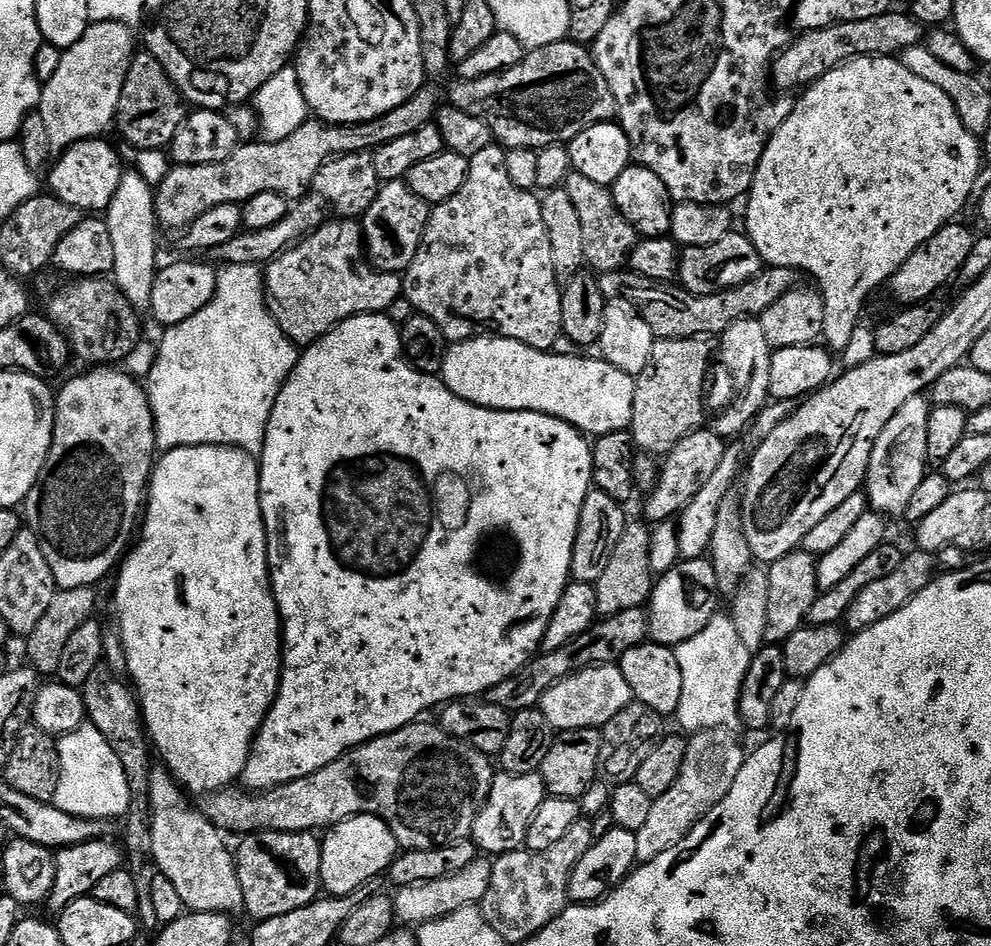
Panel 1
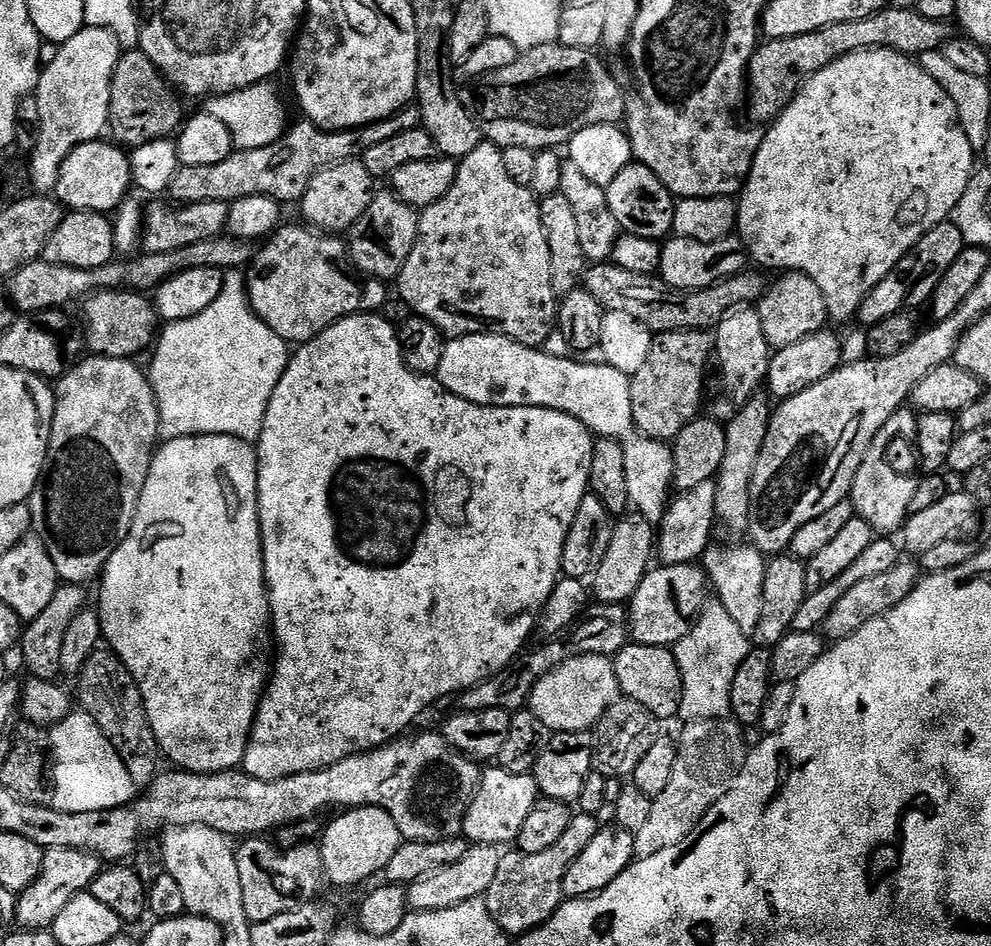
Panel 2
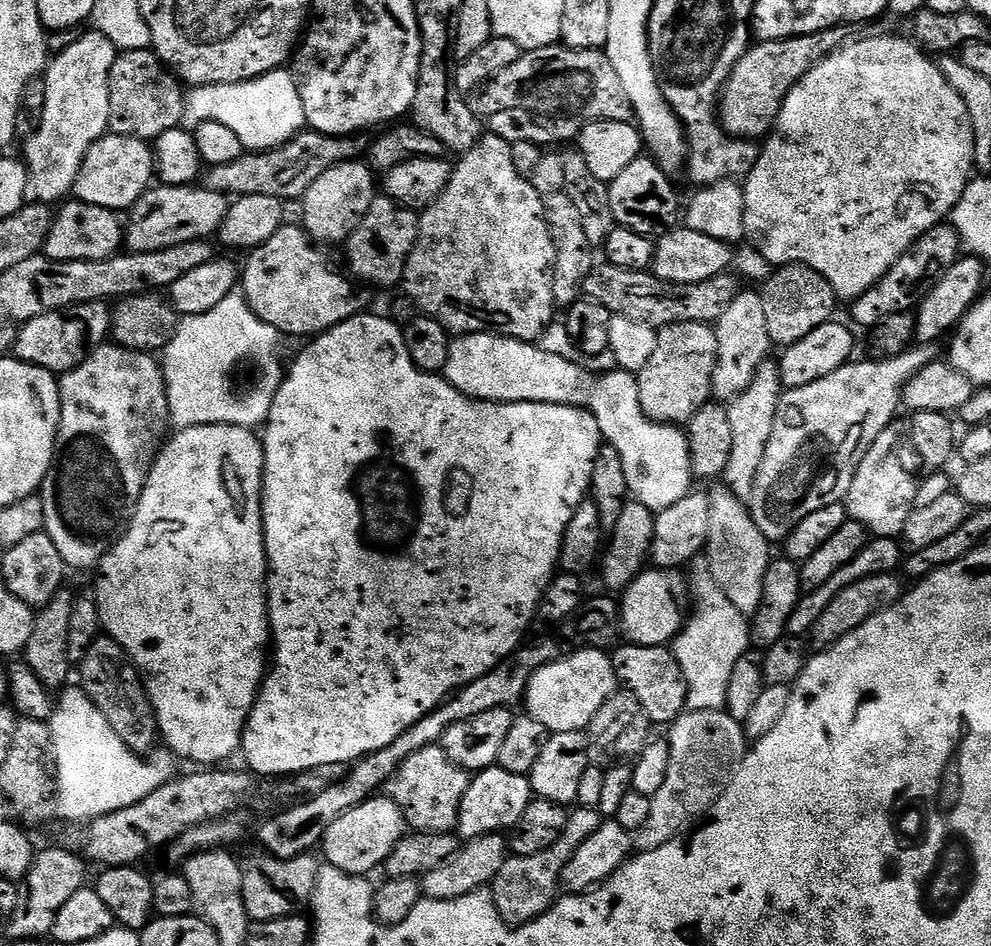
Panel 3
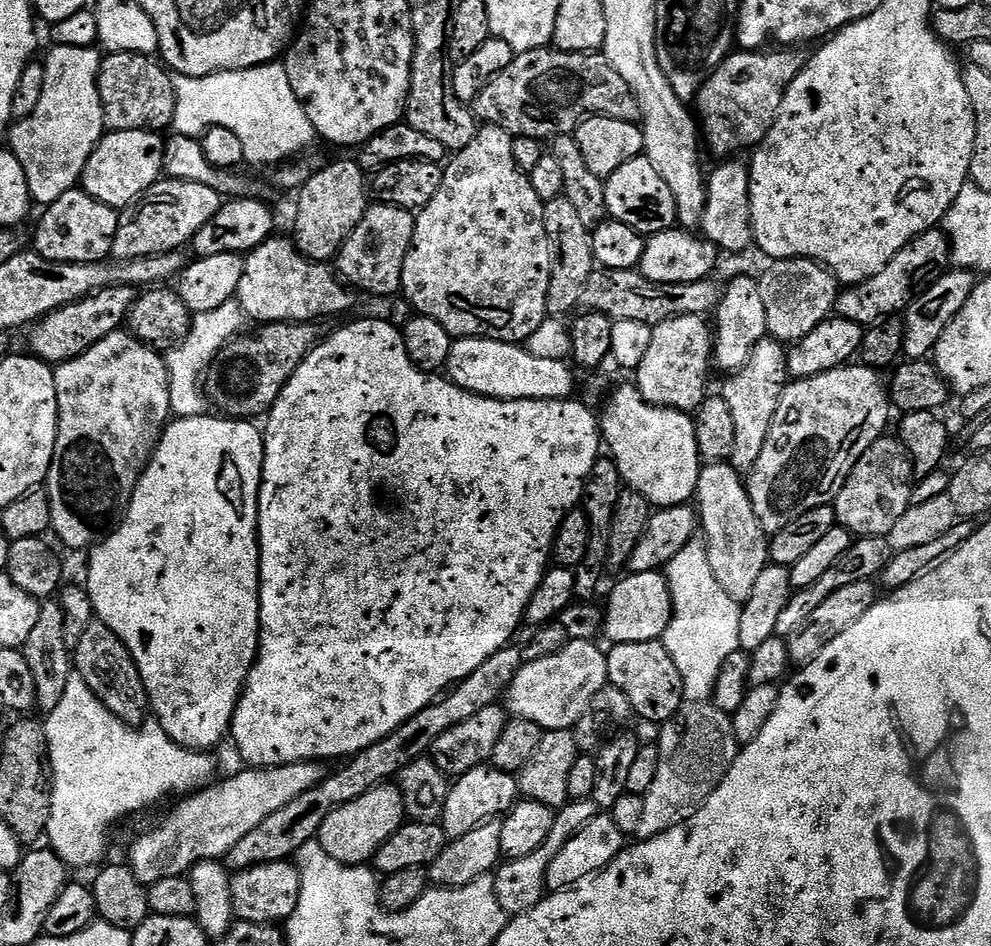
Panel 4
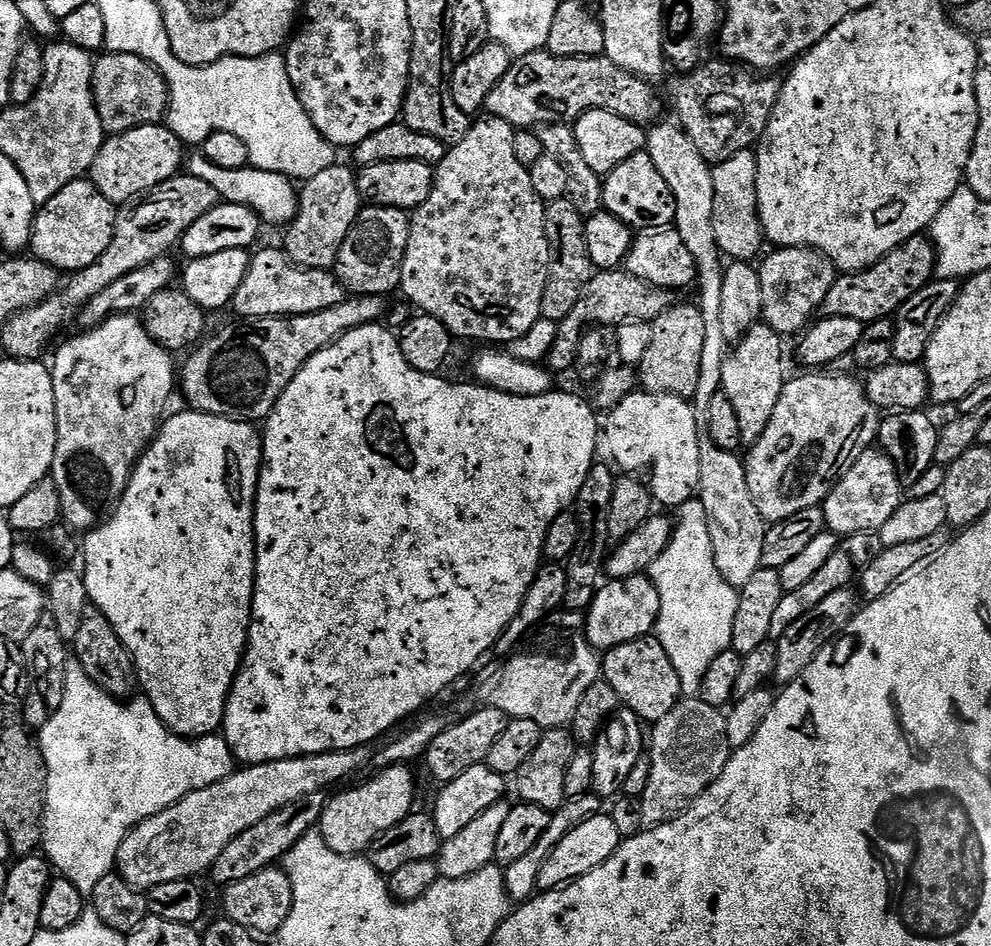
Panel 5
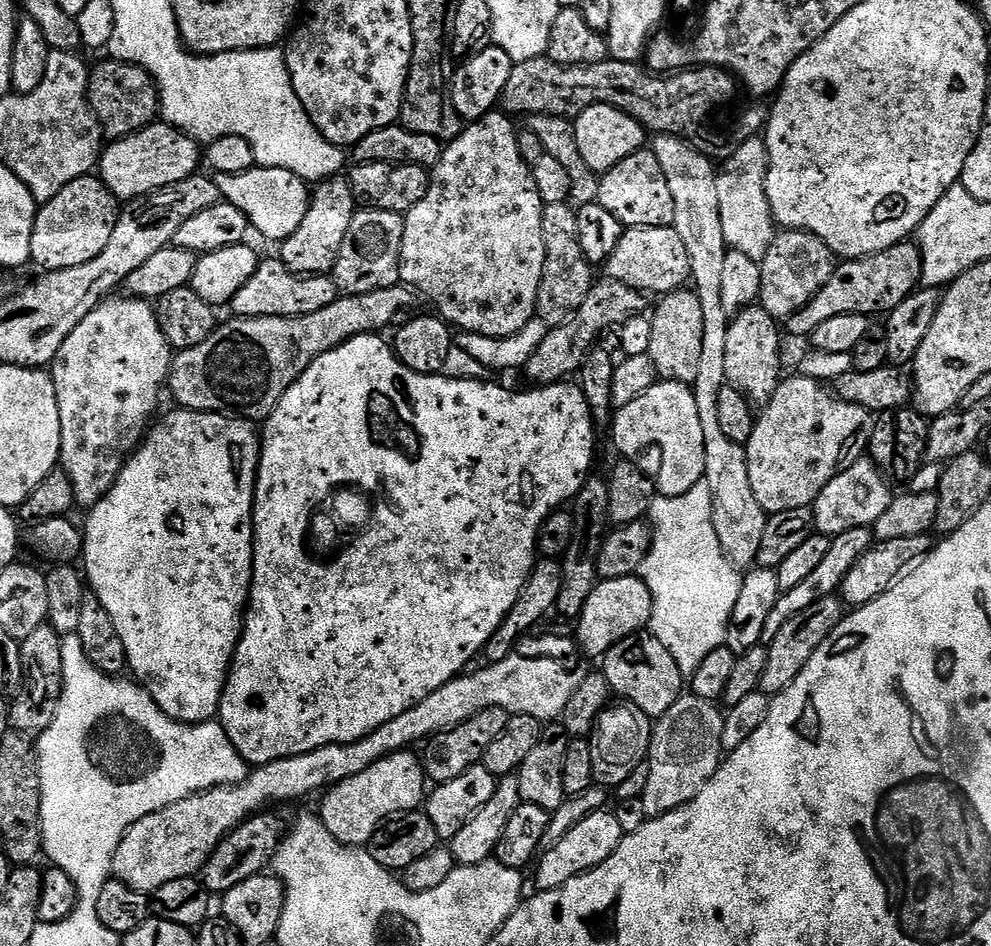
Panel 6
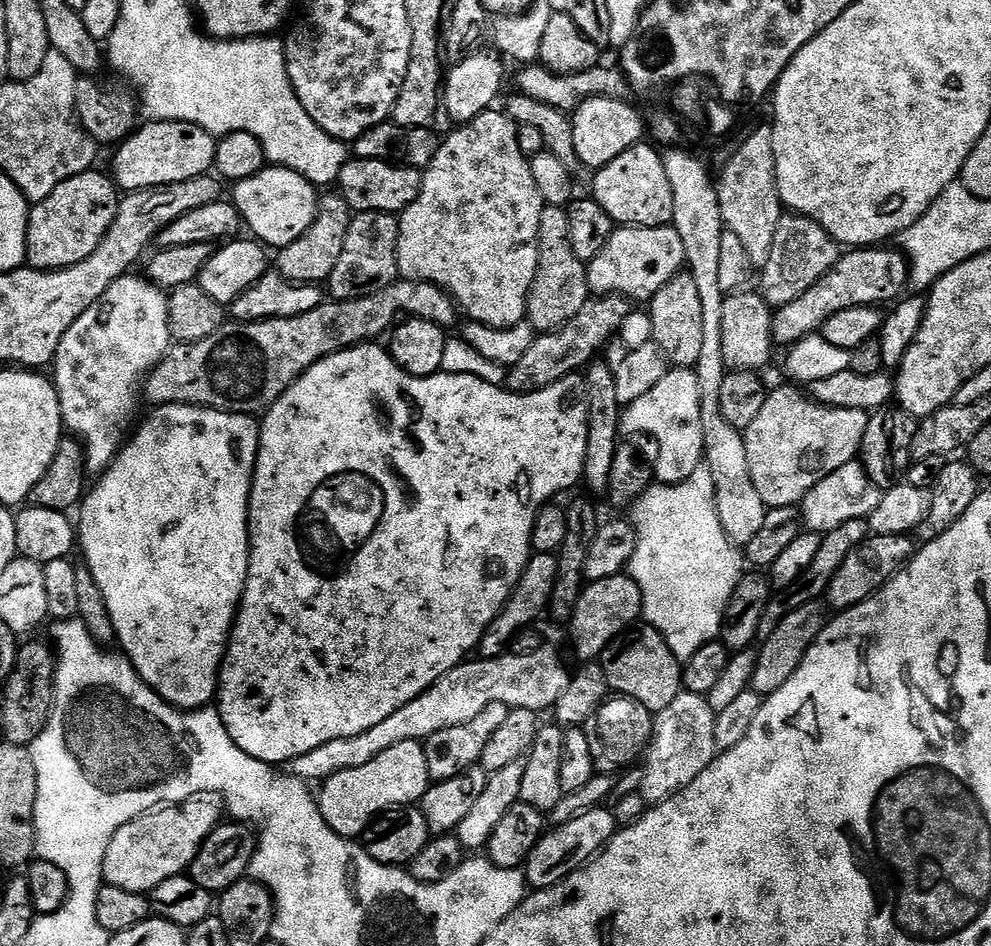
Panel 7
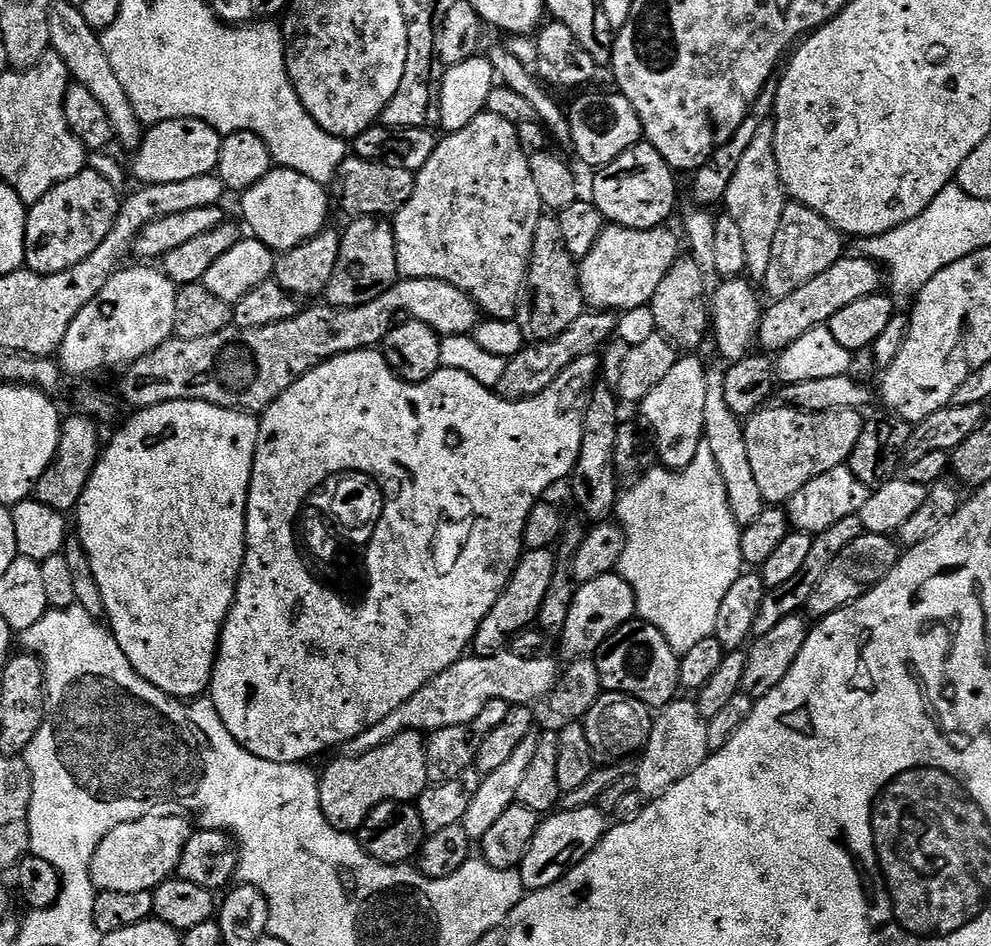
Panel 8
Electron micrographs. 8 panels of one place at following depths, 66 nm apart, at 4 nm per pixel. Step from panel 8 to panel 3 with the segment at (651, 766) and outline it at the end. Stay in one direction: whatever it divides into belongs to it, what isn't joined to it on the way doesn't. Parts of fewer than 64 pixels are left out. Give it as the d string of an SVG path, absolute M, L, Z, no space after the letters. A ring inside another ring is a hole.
M685 710L672 721L667 732L668 765L663 782L650 797L650 816L634 834L637 853L649 852L670 842L693 822L699 821L727 788L738 761L746 752L743 723L730 718L730 714L723 710Z

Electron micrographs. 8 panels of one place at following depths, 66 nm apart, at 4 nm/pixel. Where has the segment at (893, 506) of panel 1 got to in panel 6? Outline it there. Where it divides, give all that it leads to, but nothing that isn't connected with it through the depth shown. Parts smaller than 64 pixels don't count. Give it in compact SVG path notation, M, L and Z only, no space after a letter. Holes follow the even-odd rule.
M871 458L855 460L850 467L837 471L826 486L822 486L822 494L812 504L812 522L815 531L826 537L846 534L846 530L855 528L872 528L882 516L886 506L894 498L893 485L887 476L877 468Z

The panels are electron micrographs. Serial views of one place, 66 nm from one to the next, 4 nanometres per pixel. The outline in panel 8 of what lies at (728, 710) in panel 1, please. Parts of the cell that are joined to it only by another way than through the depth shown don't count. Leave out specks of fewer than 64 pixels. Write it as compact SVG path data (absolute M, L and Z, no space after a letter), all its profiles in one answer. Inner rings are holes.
M702 442L698 446L698 454L694 454L694 462L690 462L688 468L673 470L663 466L653 466L635 481L633 488L628 488L619 493L615 515L618 517L618 523L624 530L626 538L626 550L620 559L618 575L626 581L634 590L636 595L636 611L639 619L645 620L650 626L657 628L670 642L670 646L678 654L691 650L697 642L702 642L706 638L715 636L716 623L718 622L718 609L722 606L722 598L726 598L726 590L734 586L734 582L740 577L742 569L745 567L742 558L742 546L740 545L741 525L736 523L734 514L730 510L730 502L726 494L726 482L722 480L722 470L718 470L718 461L714 458L714 453L710 450L707 442Z

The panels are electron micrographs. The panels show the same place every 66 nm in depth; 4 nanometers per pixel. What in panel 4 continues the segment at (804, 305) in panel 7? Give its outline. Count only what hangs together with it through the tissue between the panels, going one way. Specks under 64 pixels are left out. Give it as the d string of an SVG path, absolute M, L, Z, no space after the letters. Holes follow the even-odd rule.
M937 226L918 234L906 247L898 250L874 278L845 287L836 297L835 315L861 326L876 324L888 316L900 316L918 294L922 294L940 276L949 271L952 251L943 227Z

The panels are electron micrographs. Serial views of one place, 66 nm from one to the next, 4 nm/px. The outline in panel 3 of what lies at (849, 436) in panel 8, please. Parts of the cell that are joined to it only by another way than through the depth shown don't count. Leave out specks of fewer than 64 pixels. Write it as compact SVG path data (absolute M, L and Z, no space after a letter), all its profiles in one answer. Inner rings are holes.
M913 346L889 360L865 358L861 364L849 362L834 370L834 374L810 382L810 386L790 388L781 395L774 431L770 433L770 442L766 442L766 454L762 454L750 501L752 520L769 542L783 541L806 514L814 514L814 510L822 510L822 506L834 506L843 501L866 450L878 434L897 419L896 408L901 407L900 392L914 373L937 359L936 350L932 346Z

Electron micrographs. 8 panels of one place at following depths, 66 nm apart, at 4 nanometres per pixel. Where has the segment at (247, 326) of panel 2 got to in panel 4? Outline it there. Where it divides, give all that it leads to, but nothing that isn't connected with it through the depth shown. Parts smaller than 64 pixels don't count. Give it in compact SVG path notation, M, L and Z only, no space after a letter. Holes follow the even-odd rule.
M231 299L222 306L218 306L218 310L195 313L192 325L188 328L184 339L167 349L170 406L173 417L205 415L206 393L203 379L212 365L212 359L224 349L228 341L235 340L241 335L243 328L240 327L243 324L246 324L244 311L240 309L235 299Z

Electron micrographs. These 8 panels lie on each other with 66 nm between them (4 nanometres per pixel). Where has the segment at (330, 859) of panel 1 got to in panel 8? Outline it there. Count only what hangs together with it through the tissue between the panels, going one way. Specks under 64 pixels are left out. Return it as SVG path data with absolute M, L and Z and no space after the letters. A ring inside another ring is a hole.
M403 732L402 734L398 734L390 742L378 746L378 750L370 750L361 756L350 756L347 754L341 756L341 760L334 761L325 772L321 771L319 773L320 809L322 810L322 814L326 814L326 822L330 822L330 826L334 826L340 832L347 832L349 834L359 833L360 829L369 823L368 815L370 815L379 804L389 803L388 805L391 805L393 802L414 802L421 794L423 794L425 788L429 787L428 775L426 774L426 740L419 732Z

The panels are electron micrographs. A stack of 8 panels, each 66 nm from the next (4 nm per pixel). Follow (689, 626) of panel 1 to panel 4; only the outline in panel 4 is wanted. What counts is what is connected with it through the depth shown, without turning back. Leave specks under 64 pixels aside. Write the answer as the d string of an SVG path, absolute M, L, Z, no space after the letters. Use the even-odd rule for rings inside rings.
M663 571L659 572L634 572L625 575L625 580L620 580L612 588L612 593L608 596L608 605L602 608L602 616L604 612L604 636L608 639L609 645L625 644L626 642L650 642L651 640L660 640L666 629L670 626L672 621L672 595L670 594L670 586L668 585L667 575Z

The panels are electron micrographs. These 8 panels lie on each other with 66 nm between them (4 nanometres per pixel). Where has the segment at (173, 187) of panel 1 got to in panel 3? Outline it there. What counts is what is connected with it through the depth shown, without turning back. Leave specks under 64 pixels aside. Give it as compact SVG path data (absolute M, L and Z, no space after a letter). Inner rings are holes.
M305 130L281 148L245 154L234 162L211 165L203 173L202 184L212 192L222 192L232 198L269 196L285 202L299 201L306 194L306 190L310 190L311 184L319 176L326 174L326 170L330 170L330 166L360 160L367 153L369 143L369 137L364 134L327 136L321 132Z

